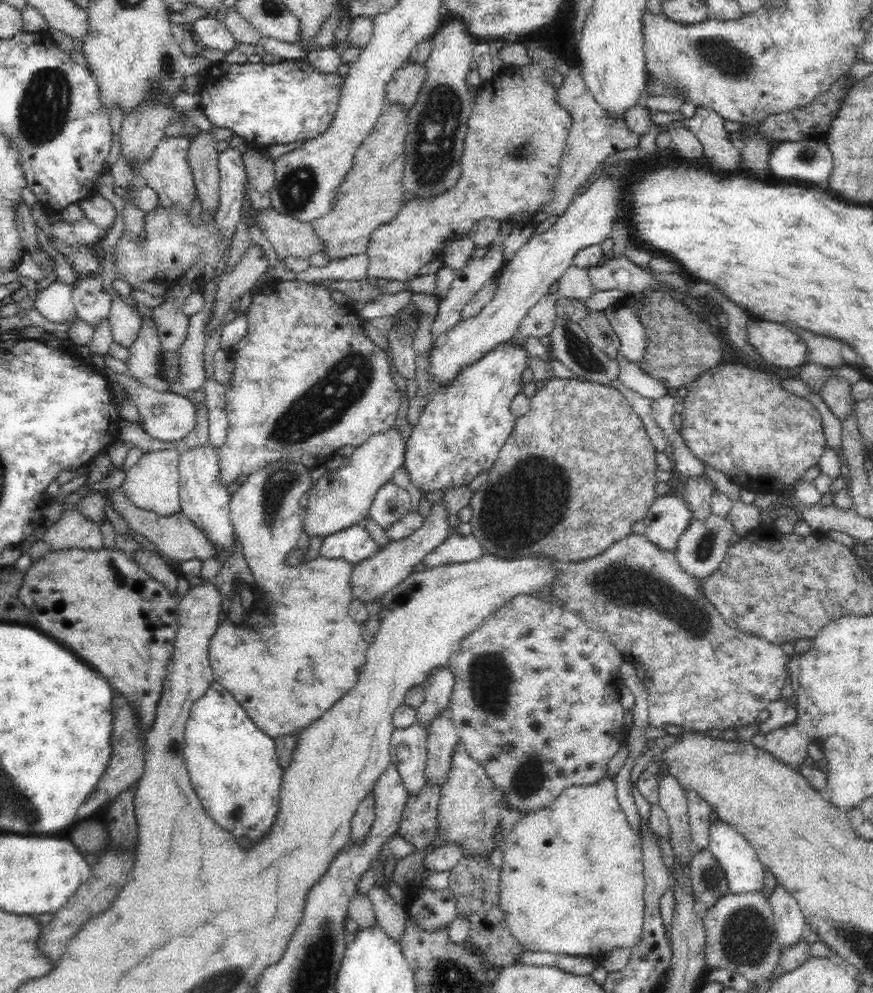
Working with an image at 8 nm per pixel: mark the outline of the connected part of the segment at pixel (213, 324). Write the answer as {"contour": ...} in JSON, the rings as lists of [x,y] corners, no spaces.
{"contour":[[[251,244],[234,270],[226,274],[217,286],[214,307],[210,310],[211,315],[208,316],[204,328],[207,335],[224,324],[224,318],[234,309],[236,299],[249,295],[252,286],[256,286],[260,274],[266,268],[268,257],[258,245]]]}

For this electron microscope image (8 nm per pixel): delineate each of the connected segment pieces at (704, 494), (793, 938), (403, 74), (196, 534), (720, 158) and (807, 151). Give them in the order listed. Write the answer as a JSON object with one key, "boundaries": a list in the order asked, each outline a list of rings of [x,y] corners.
{"boundaries":[[[[688,477],[681,500],[688,505],[694,518],[702,520],[711,512],[711,499],[715,492],[714,483],[707,477]]],[[[780,883],[772,890],[769,902],[774,911],[776,936],[780,937],[780,944],[784,948],[789,947],[807,933],[805,916],[795,898]]],[[[408,60],[396,71],[388,84],[385,100],[387,104],[401,104],[411,109],[428,78],[425,63]]],[[[119,489],[112,494],[111,499],[112,504],[114,504],[114,510],[122,516],[128,523],[128,526],[130,526],[132,530],[135,530],[137,534],[142,535],[147,542],[154,542],[158,549],[160,549],[162,555],[176,560],[179,564],[194,559],[205,561],[215,556],[215,548],[213,548],[210,541],[204,537],[204,533],[202,533],[198,527],[194,527],[192,521],[181,511],[178,511],[172,516],[160,516],[154,512],[140,509],[134,503],[130,502],[125,493]]],[[[698,108],[685,125],[702,143],[706,164],[716,172],[740,171],[741,153],[736,143],[728,141],[724,119],[710,109]]],[[[815,137],[774,145],[769,165],[770,172],[784,183],[828,190],[833,156],[829,147]]]]}

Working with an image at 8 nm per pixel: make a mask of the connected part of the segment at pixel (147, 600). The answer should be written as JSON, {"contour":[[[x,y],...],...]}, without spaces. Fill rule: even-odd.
{"contour":[[[104,547],[102,549],[68,548],[56,551],[50,550],[43,557],[32,560],[26,571],[19,575],[18,581],[20,583],[18,583],[19,592],[17,596],[20,598],[20,602],[26,606],[26,610],[30,612],[30,616],[34,618],[34,626],[40,628],[42,632],[50,634],[54,640],[58,640],[66,648],[70,648],[80,658],[80,661],[84,660],[86,664],[90,664],[90,668],[94,668],[94,671],[103,674],[103,678],[109,682],[111,687],[118,690],[120,695],[124,695],[128,702],[134,706],[133,710],[139,715],[139,722],[142,722],[141,730],[143,730],[144,734],[147,733],[151,722],[154,722],[156,704],[161,698],[162,682],[164,676],[166,676],[166,668],[174,650],[175,638],[179,627],[177,615],[178,597],[173,595],[163,584],[154,580],[153,576],[150,576],[150,573],[146,572],[132,555],[118,548],[114,550]]]}

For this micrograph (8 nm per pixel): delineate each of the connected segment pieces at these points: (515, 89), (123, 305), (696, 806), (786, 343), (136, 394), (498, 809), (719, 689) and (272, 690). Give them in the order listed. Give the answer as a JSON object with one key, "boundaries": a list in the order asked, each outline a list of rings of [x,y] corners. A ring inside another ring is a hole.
{"boundaries":[[[[528,42],[526,51],[530,62],[518,66],[512,78],[494,80],[494,96],[478,94],[471,96],[471,112],[466,124],[466,136],[460,160],[460,176],[452,188],[431,198],[409,200],[392,222],[372,232],[367,248],[369,265],[367,278],[387,278],[407,282],[420,276],[419,270],[433,259],[438,259],[448,243],[469,237],[474,224],[480,220],[496,220],[500,224],[510,221],[512,225],[523,224],[554,196],[558,175],[561,172],[561,158],[572,126],[570,113],[557,101],[558,89],[550,83],[554,69],[564,69],[565,63],[556,52],[546,50],[538,42]]],[[[113,295],[112,306],[107,316],[110,320],[113,342],[120,346],[129,346],[136,340],[142,326],[142,316],[118,295]]],[[[686,790],[688,820],[696,850],[708,849],[708,820],[713,818],[713,808],[695,790]]],[[[751,321],[747,329],[750,344],[766,362],[779,368],[806,364],[808,352],[805,341],[786,326]]],[[[104,367],[99,369],[100,373],[106,377],[106,381],[119,382],[127,392],[128,396],[133,400],[137,406],[138,413],[140,414],[140,421],[142,421],[143,430],[161,442],[175,442],[182,441],[190,432],[194,432],[198,418],[197,405],[187,396],[184,397],[171,391],[160,393],[155,389],[151,389],[147,385],[142,385],[132,379],[130,374],[118,374],[112,369]]],[[[462,742],[454,747],[450,758],[450,770],[444,784],[440,786],[441,797],[438,807],[440,836],[442,842],[458,842],[463,848],[463,856],[474,854],[490,855],[494,850],[494,830],[496,826],[504,828],[504,836],[521,819],[520,813],[510,810],[502,801],[502,793],[486,774],[483,766],[469,755]]],[[[630,533],[600,556],[565,565],[551,589],[553,601],[577,613],[591,628],[605,632],[624,661],[644,670],[650,727],[675,724],[695,731],[738,728],[756,722],[768,703],[781,698],[788,656],[780,645],[728,627],[714,605],[698,591],[694,577],[680,567],[673,552],[655,546],[645,534]]],[[[274,461],[254,471],[253,474],[248,475],[248,480],[231,494],[229,517],[235,530],[235,536],[238,542],[240,542],[242,549],[244,549],[242,550],[242,554],[253,577],[251,585],[253,586],[256,601],[253,611],[250,611],[249,615],[246,615],[240,624],[236,625],[228,617],[222,617],[218,622],[218,628],[210,636],[208,646],[208,662],[210,663],[210,669],[212,669],[213,681],[216,681],[216,683],[222,685],[222,687],[230,692],[234,701],[238,702],[238,705],[246,711],[246,715],[254,721],[254,725],[262,733],[274,740],[286,735],[296,735],[298,737],[305,728],[308,728],[315,720],[324,716],[358,682],[359,672],[367,661],[367,648],[369,644],[365,641],[361,625],[349,615],[349,606],[353,599],[351,574],[355,566],[343,559],[323,559],[321,555],[317,559],[305,560],[300,564],[288,564],[285,562],[286,556],[297,548],[299,535],[303,530],[302,515],[304,514],[304,508],[300,507],[298,501],[311,488],[310,468],[304,465],[296,465],[296,463],[288,463],[288,461]]]]}

